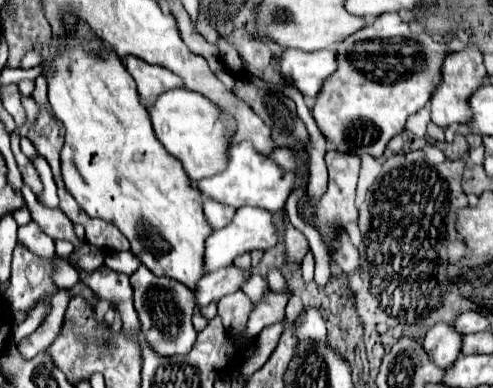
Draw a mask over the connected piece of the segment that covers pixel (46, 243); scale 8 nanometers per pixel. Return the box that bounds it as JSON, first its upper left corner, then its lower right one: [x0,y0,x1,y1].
[17,222,55,258]

